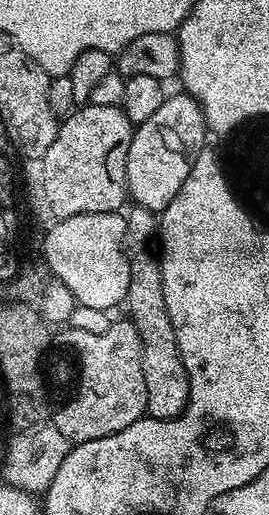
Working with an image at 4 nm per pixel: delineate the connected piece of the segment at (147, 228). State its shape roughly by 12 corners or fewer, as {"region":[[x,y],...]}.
{"region":[[124,218],[127,317],[142,340],[147,413],[177,418],[188,373],[153,250],[158,218]]}

